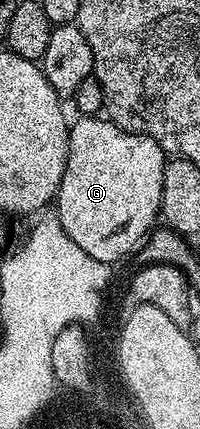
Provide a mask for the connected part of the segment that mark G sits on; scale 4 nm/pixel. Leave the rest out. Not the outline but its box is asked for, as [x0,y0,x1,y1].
[55,117,165,265]

